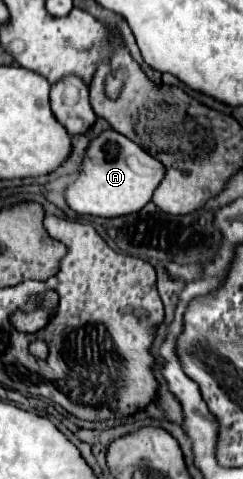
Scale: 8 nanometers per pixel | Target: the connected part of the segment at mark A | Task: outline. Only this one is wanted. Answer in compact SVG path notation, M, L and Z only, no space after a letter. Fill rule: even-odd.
M106 129L90 141L78 167L78 177L66 187L64 199L68 207L80 215L120 217L140 211L152 199L152 193L162 177L164 165L160 161L150 157L122 133Z

